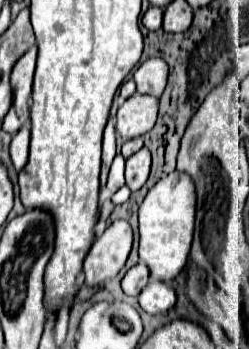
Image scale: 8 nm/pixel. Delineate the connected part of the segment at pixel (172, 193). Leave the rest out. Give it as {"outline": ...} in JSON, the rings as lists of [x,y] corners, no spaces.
{"outline":[[[171,172],[163,176],[145,196],[139,208],[139,258],[149,266],[151,274],[157,280],[171,282],[185,266],[195,222],[195,186],[191,176],[185,172]]]}

